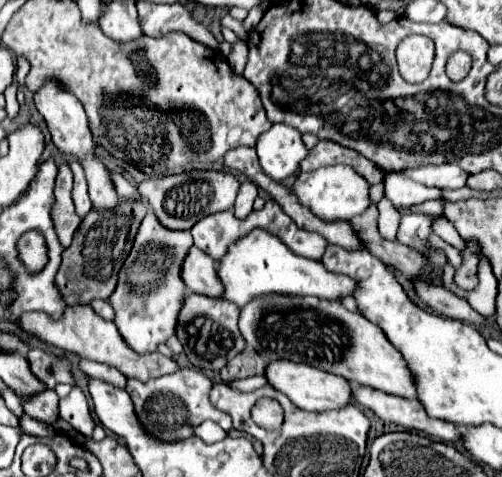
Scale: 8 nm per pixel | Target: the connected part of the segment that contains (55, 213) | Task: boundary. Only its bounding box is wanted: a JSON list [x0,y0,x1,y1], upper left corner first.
[52,165,80,247]

